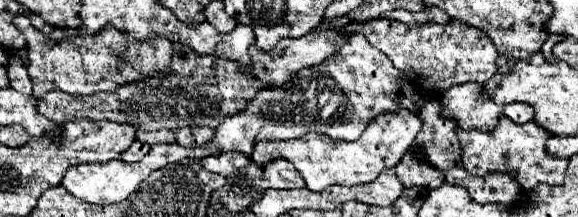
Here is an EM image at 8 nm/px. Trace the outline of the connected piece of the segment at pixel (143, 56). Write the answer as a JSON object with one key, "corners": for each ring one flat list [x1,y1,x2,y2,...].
{"corners":[[26,16,16,18,18,30,28,40,28,74,34,86,34,98,42,98,50,90,60,90,70,96,88,96,96,92,112,92,124,84,166,76,172,60,172,44,164,38,134,40,116,28,106,28,96,36,72,36,60,46,50,42,42,32,30,26]]}

